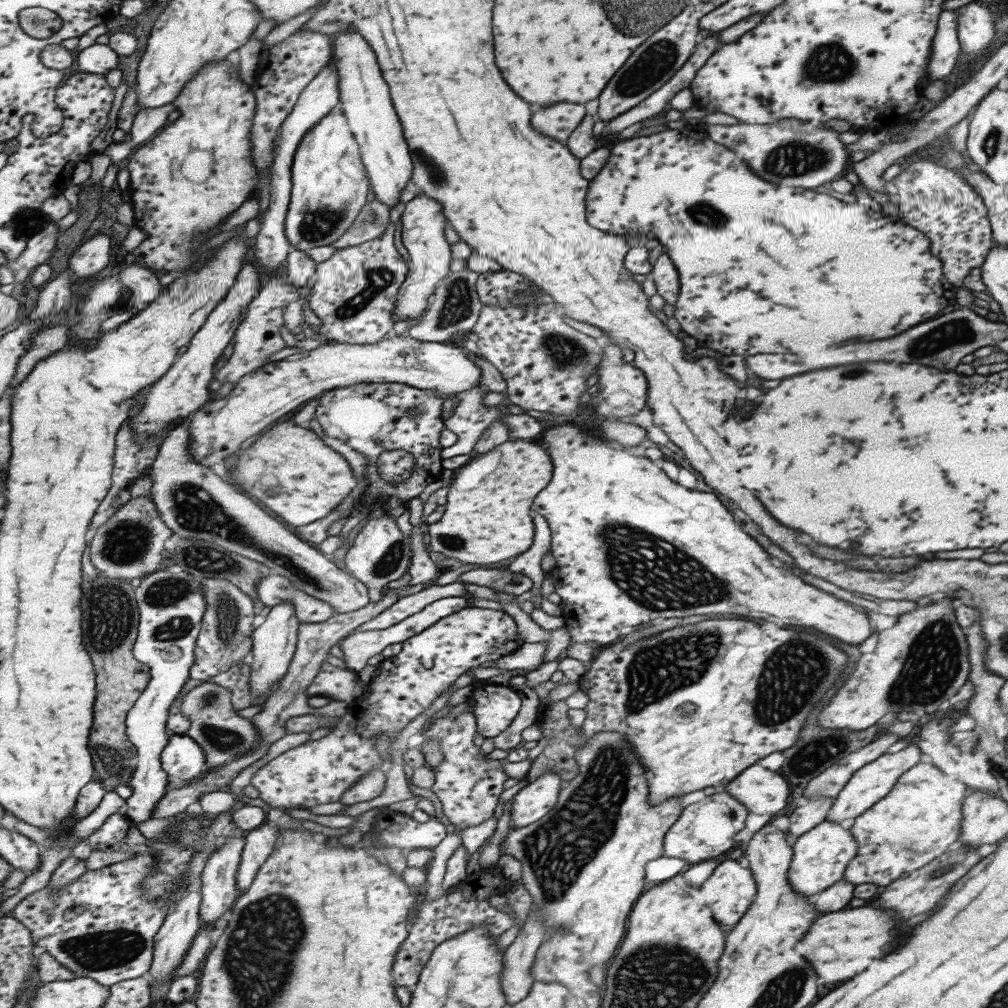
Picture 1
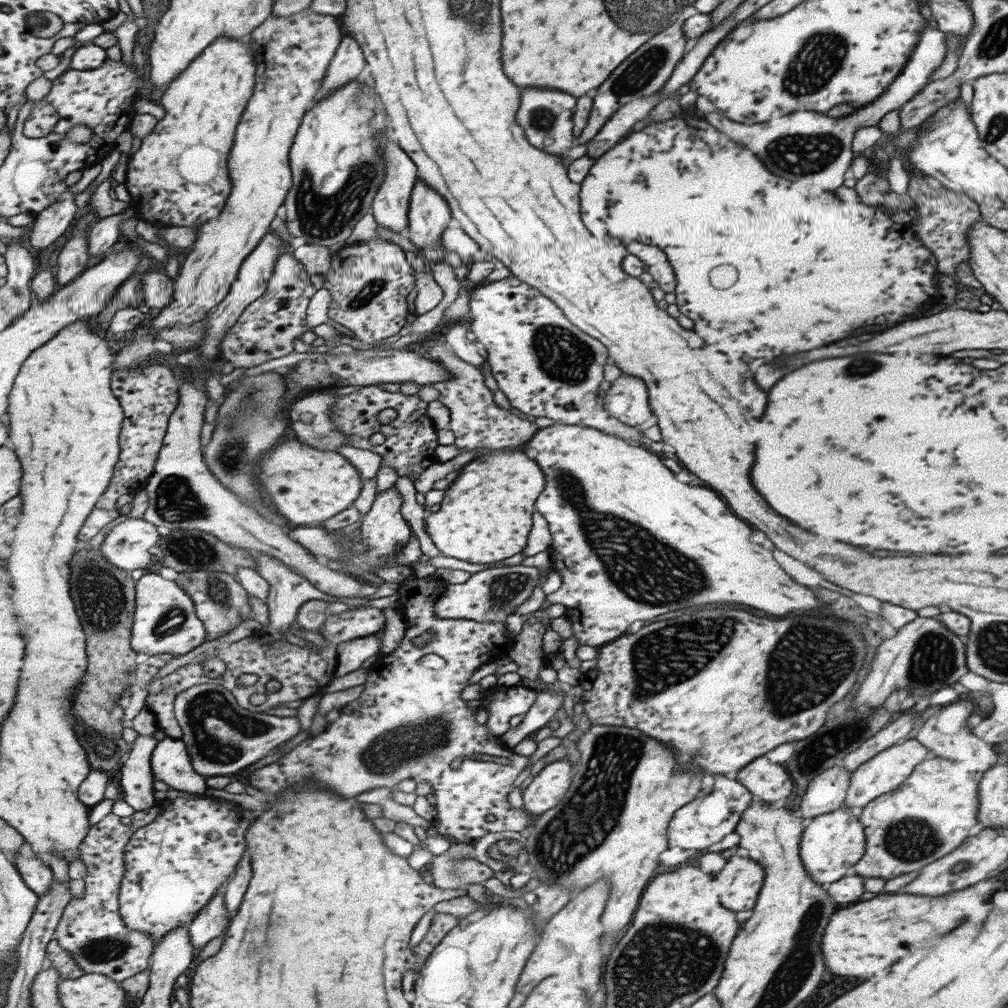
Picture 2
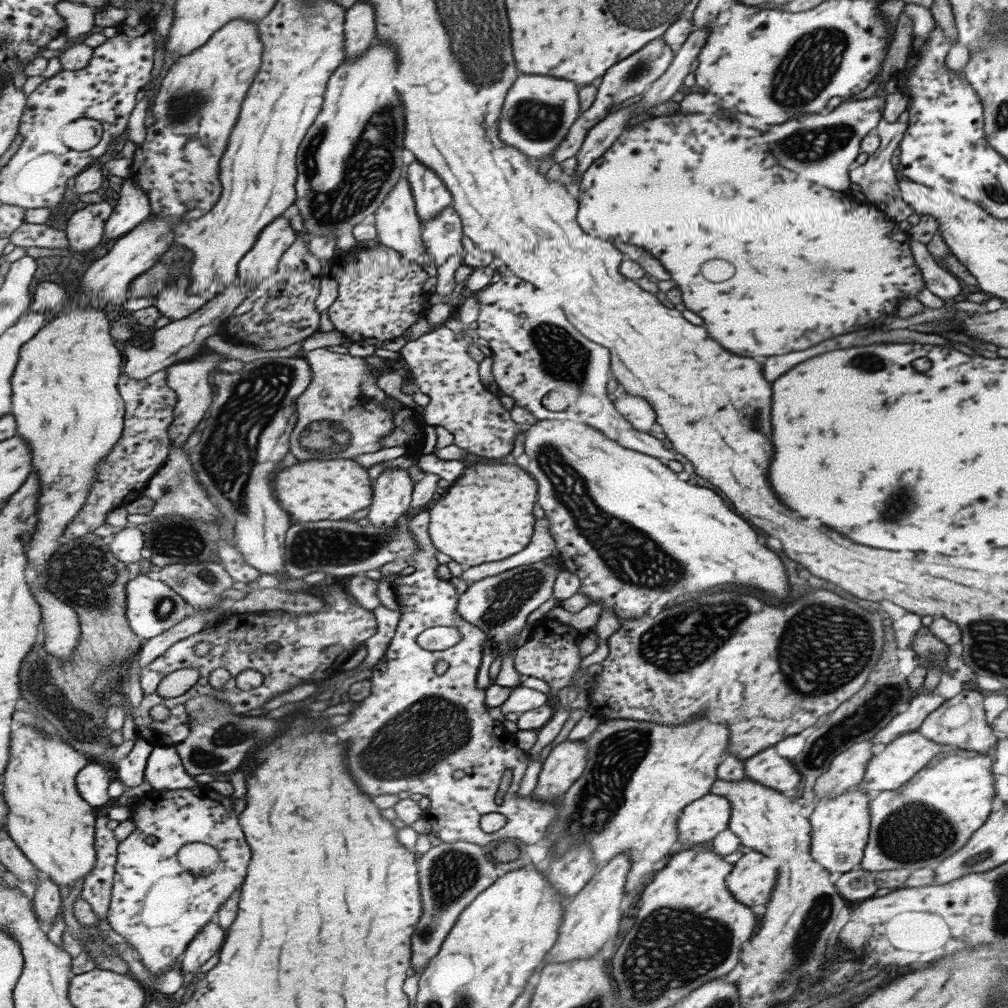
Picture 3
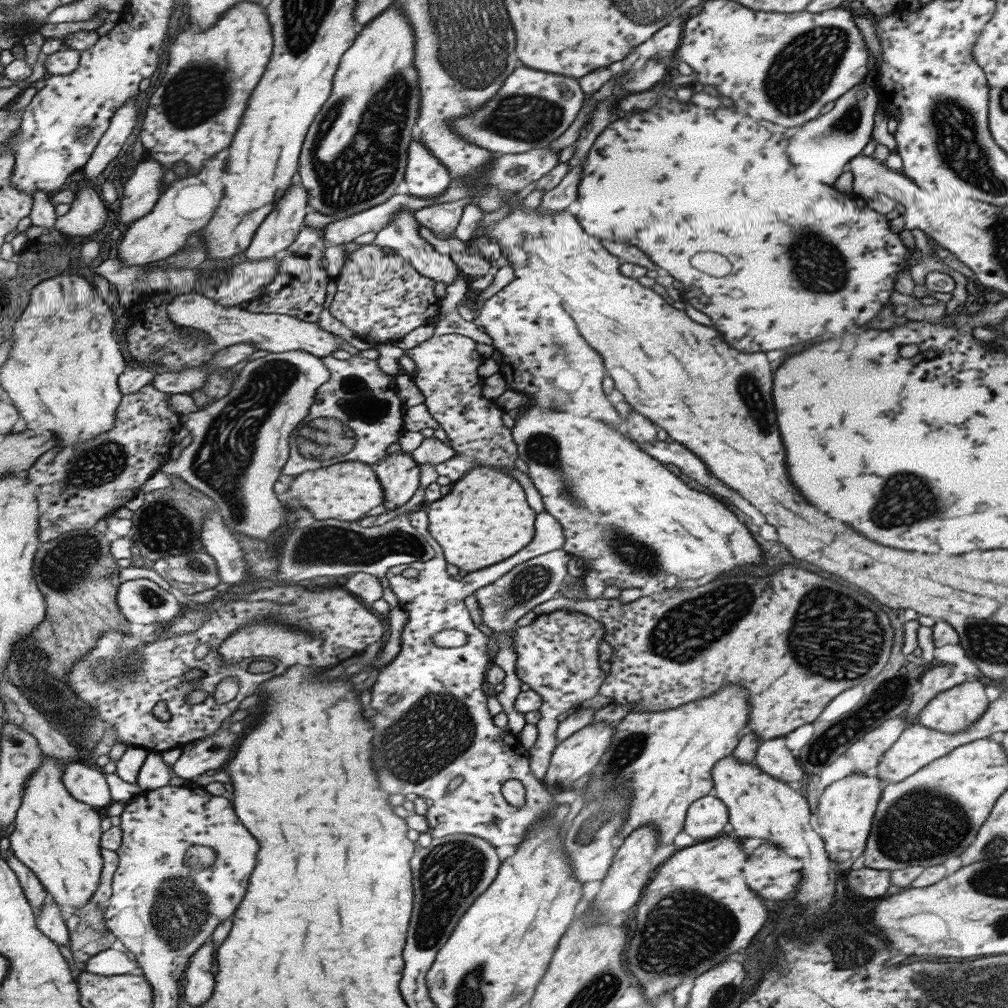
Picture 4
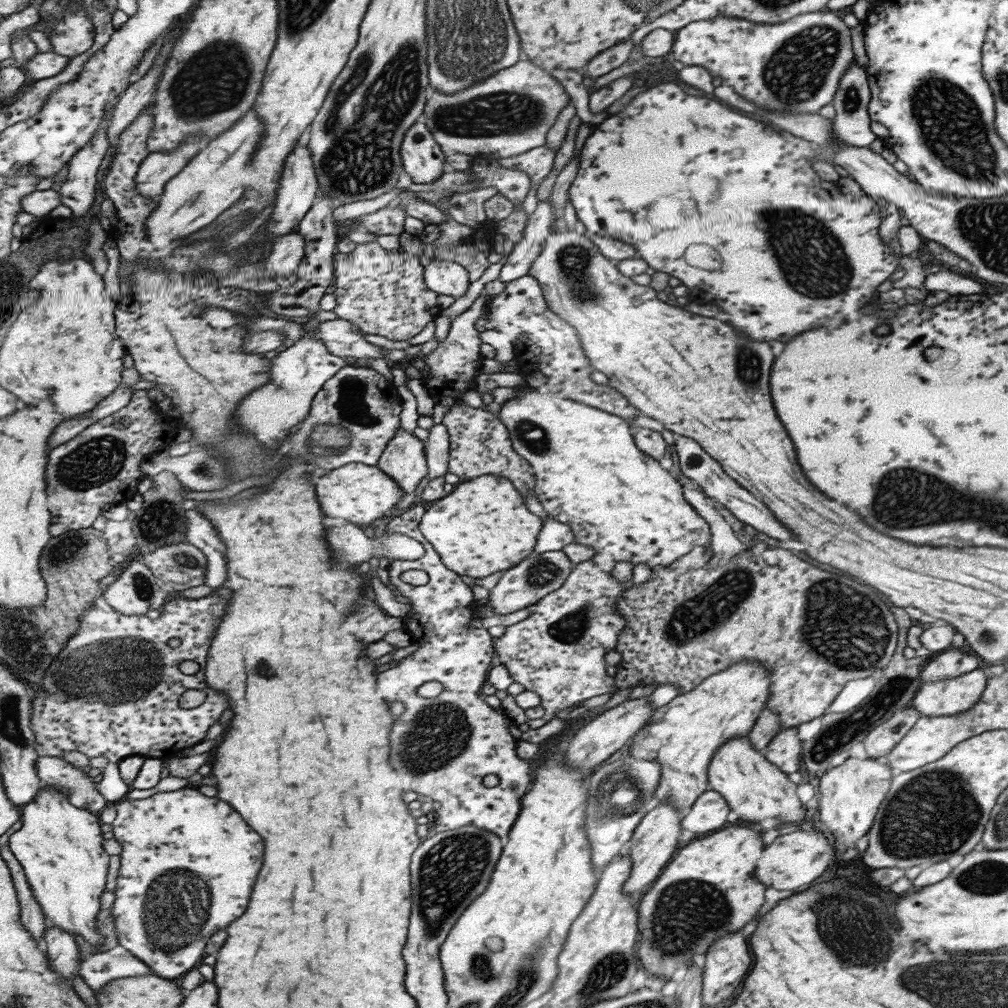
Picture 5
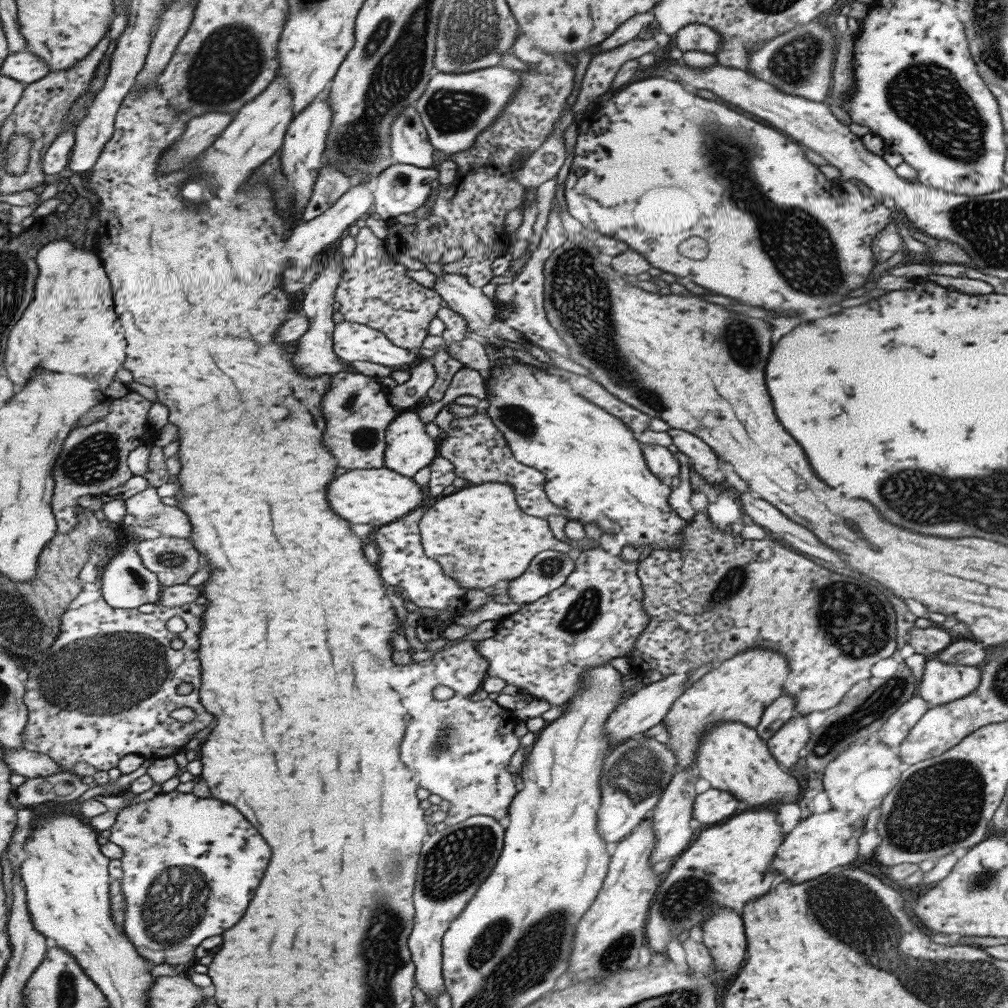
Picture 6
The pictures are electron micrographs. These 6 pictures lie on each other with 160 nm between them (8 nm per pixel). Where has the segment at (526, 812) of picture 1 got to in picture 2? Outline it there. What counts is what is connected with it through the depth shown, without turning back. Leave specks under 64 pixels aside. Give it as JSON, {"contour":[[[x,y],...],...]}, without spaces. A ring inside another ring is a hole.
{"contour":[[[568,759],[546,765],[524,790],[523,808],[537,817],[560,804],[572,788],[575,771]]]}

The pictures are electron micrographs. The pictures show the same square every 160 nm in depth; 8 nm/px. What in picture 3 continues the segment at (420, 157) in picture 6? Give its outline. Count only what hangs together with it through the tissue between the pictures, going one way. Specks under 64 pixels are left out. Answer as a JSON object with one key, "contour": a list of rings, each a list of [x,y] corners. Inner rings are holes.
{"contour":[[[415,158],[407,173],[416,198],[416,209],[423,224],[454,203],[453,193],[430,166],[425,166],[425,163]]]}

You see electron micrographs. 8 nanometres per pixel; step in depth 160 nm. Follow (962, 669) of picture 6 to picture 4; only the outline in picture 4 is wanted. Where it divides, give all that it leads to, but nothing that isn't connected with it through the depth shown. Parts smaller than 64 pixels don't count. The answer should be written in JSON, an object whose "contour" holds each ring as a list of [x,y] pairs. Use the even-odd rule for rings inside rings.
{"contour":[[[969,677],[928,700],[919,711],[917,722],[925,728],[953,734],[977,722],[987,705],[984,684]]]}

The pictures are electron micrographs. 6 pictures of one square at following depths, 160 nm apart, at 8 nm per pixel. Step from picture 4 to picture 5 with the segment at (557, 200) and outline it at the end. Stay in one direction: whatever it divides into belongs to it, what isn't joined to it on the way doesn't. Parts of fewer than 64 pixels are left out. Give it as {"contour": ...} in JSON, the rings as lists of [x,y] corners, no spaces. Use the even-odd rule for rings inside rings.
{"contour":[[[550,199],[539,200],[535,211],[529,217],[523,239],[515,244],[502,266],[500,279],[513,282],[529,275],[535,259],[544,251],[545,241],[552,235],[552,227],[557,222],[556,208]]]}

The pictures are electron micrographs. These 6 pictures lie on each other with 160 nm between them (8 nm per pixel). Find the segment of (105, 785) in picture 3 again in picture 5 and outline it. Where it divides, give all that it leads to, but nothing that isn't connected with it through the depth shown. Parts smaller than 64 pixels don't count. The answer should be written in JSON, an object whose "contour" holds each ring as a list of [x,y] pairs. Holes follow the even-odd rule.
{"contour":[[[48,756],[38,758],[36,769],[44,784],[69,789],[73,806],[96,813],[111,805],[97,788],[98,782],[87,775],[87,769],[77,768],[62,757]]]}

